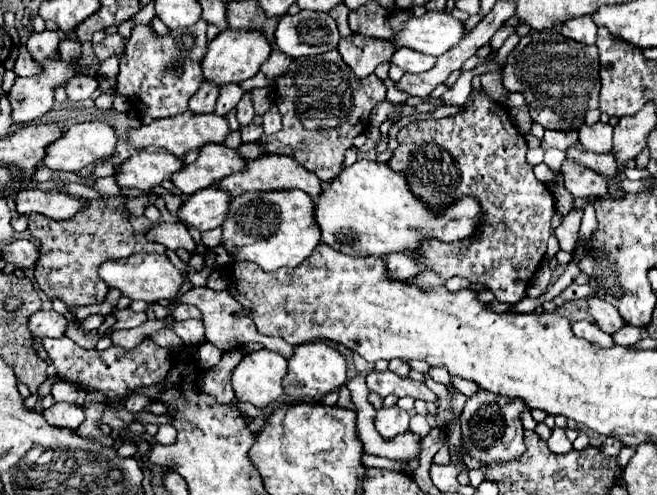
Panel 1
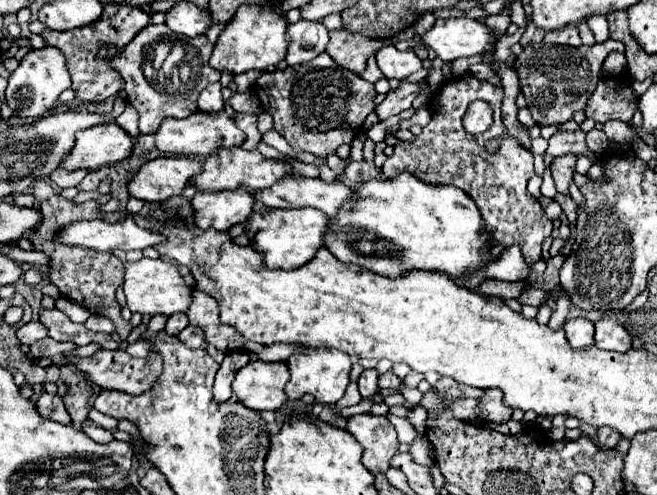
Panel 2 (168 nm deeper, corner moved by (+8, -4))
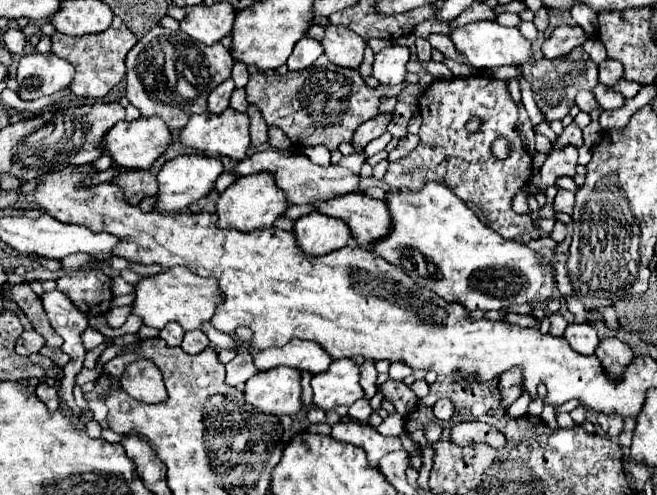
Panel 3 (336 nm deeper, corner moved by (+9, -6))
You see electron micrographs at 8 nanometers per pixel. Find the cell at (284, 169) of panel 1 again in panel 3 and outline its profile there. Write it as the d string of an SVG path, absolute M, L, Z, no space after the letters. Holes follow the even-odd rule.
M350 192L332 200L314 202L314 208L326 216L344 220L350 226L352 238L368 248L376 238L388 234L390 214L382 200L372 200L360 192Z

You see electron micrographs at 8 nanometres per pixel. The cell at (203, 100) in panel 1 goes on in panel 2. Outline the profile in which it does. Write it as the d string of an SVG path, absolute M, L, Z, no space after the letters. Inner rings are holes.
M209 84L201 96L199 96L199 110L201 112L221 112L225 106L223 102L223 94L221 94L221 84Z

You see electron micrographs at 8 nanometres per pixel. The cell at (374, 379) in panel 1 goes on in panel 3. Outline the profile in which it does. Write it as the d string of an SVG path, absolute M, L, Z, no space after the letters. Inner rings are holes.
M366 360L366 362L360 366L360 372L362 372L362 374L360 374L360 386L362 386L366 398L370 400L370 398L378 392L378 388L376 388L378 372L376 372L376 368L374 368L374 360Z

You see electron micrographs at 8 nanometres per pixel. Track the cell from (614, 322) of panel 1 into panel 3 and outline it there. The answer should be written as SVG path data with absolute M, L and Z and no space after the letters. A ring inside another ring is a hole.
M602 338L596 348L596 356L604 366L608 366L608 374L612 374L612 378L616 378L616 374L620 374L620 370L634 358L632 348L618 338Z

